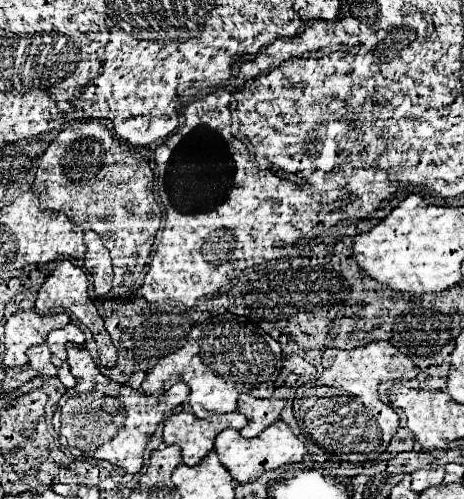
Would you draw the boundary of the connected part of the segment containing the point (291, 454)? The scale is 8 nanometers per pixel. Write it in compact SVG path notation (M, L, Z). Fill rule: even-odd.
M274 421L270 427L266 427L258 437L254 439L244 439L238 431L234 429L224 429L214 443L214 451L220 457L220 463L230 471L232 479L238 483L248 483L258 479L262 473L270 469L278 469L288 463L298 463L302 461L306 447L304 443L292 433L292 429L284 421Z

